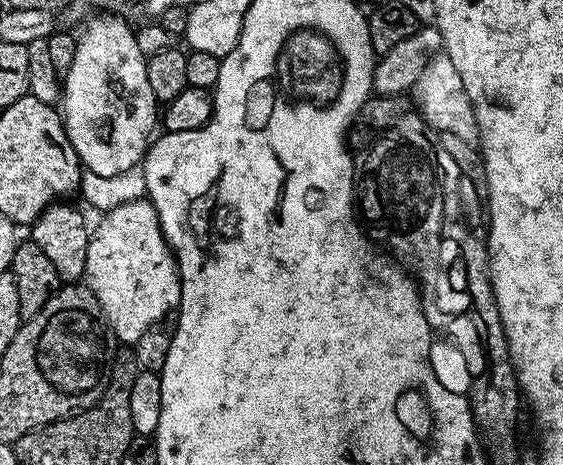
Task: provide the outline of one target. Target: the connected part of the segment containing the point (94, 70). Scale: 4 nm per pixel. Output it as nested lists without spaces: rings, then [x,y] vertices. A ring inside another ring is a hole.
[[[99,16],[88,19],[85,27],[82,29],[83,33],[78,33],[75,42],[75,53],[73,54],[73,64],[69,66],[69,70],[62,77],[61,80],[61,115],[67,125],[67,136],[71,140],[71,144],[77,150],[79,155],[79,163],[84,169],[93,174],[101,174],[101,178],[113,178],[113,174],[121,174],[130,168],[140,167],[141,161],[147,155],[149,145],[152,143],[153,135],[151,131],[154,130],[155,124],[157,128],[157,101],[153,90],[149,87],[149,74],[147,73],[147,57],[138,49],[136,29],[127,25],[125,21],[119,16]]]

